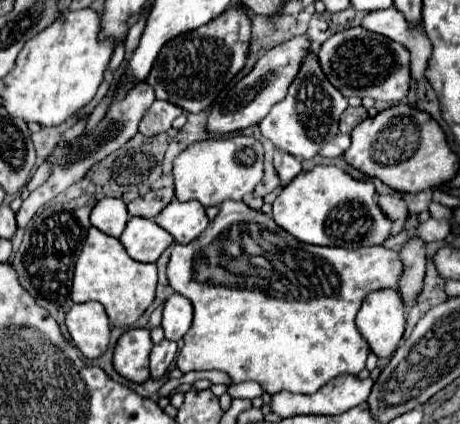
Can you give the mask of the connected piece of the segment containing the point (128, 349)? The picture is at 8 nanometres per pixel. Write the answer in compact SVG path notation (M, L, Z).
M128 329L122 333L114 347L114 369L134 383L144 383L150 379L148 357L152 351L148 329Z

